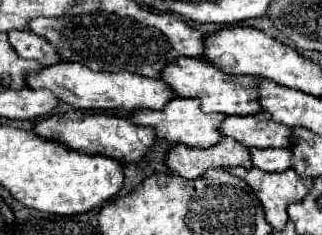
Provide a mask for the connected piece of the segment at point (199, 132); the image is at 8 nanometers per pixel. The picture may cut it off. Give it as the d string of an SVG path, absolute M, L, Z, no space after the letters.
M175 97L161 111L139 109L133 113L133 123L151 125L161 139L167 139L171 143L181 143L187 147L199 147L199 149L213 147L223 139L223 133L219 131L223 121L225 121L225 115L221 115L221 113L211 113L211 115L203 113L197 99L181 99L181 97Z

